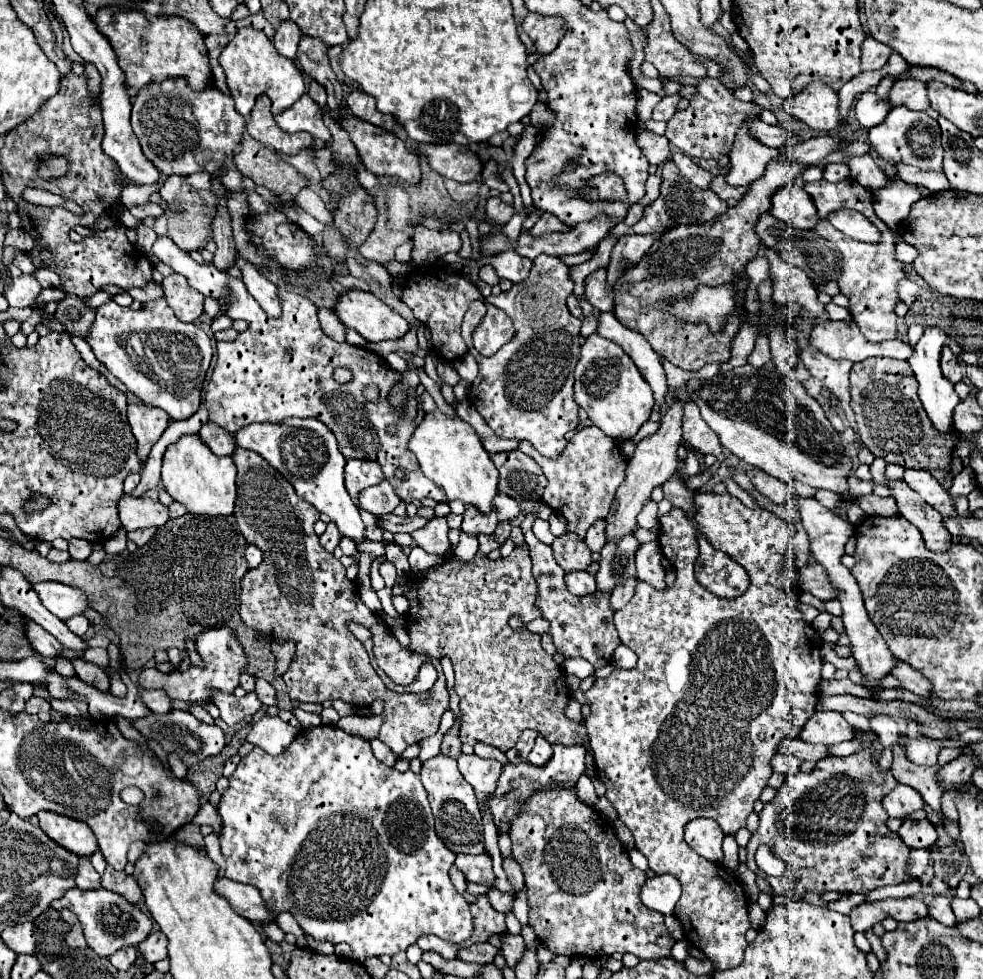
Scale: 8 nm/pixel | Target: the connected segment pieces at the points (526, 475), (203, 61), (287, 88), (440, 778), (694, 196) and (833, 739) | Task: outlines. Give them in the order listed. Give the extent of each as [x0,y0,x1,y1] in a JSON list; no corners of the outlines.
[[490,449,546,501],[96,7,212,91],[220,27,306,117],[420,753,484,855],[626,159,728,233],[798,711,856,745]]

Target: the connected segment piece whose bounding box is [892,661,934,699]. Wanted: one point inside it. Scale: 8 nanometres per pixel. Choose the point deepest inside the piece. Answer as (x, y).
(912, 680)

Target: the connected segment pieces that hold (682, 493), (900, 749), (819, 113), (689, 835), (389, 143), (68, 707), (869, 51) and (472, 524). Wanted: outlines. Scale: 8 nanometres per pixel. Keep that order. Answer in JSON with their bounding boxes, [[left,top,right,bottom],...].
[[664,473,694,515],[890,737,963,841],[784,81,838,131],[684,819,724,863],[340,115,420,185],[49,700,88,716],[862,37,892,71],[462,505,498,535]]

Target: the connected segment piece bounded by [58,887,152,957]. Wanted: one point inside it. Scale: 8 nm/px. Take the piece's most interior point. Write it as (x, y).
(109, 922)

